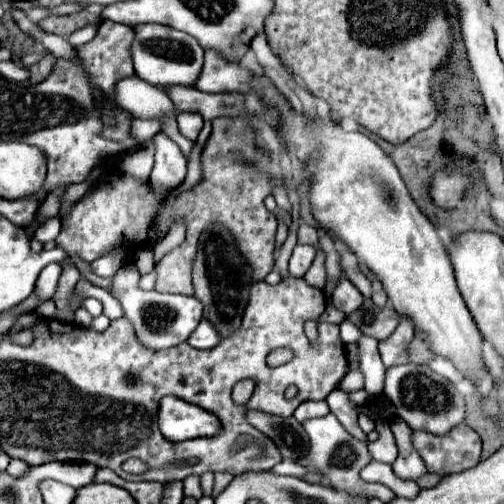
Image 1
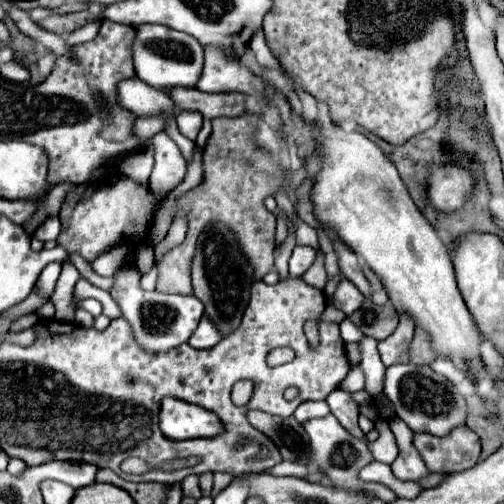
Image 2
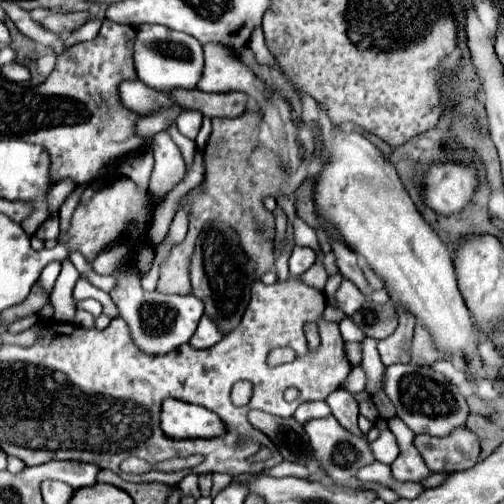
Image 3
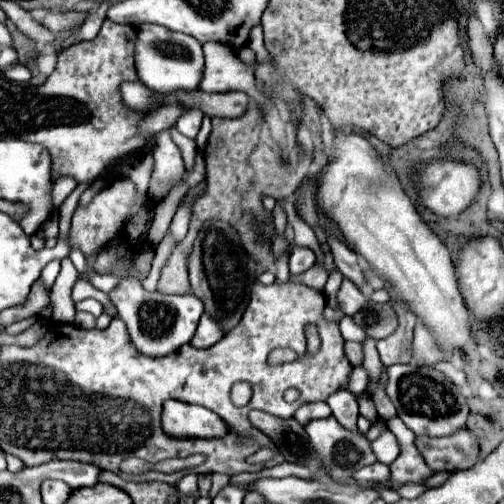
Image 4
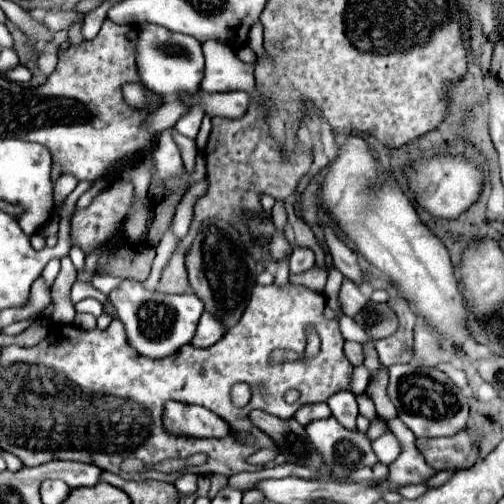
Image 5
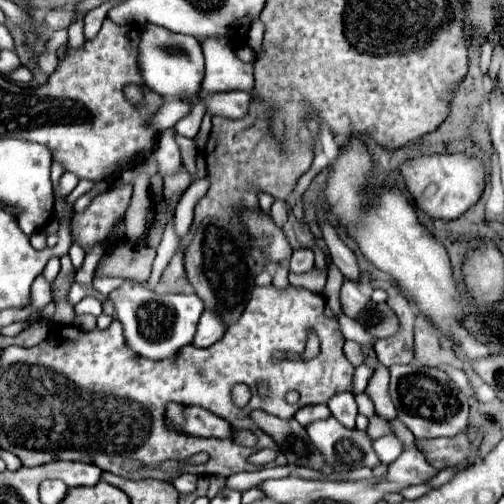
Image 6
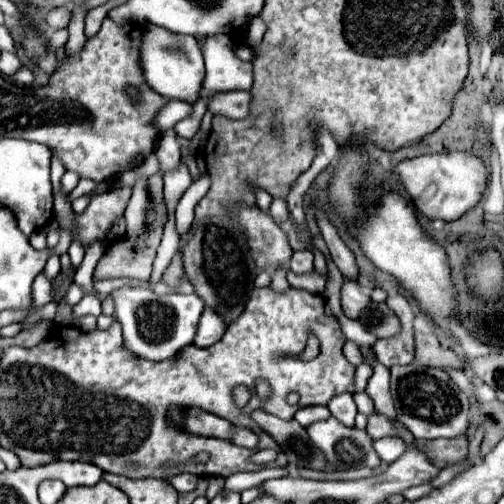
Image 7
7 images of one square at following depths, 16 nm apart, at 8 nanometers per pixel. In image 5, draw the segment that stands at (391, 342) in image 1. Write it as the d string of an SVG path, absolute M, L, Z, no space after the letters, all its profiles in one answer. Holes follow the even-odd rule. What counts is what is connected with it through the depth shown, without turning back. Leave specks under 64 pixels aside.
M390 298L388 300L390 308L396 312L400 326L398 330L384 338L384 340L376 340L376 350L380 356L380 362L388 368L392 364L408 364L412 358L412 328L416 322L416 314L410 310L410 306L400 300L400 298Z

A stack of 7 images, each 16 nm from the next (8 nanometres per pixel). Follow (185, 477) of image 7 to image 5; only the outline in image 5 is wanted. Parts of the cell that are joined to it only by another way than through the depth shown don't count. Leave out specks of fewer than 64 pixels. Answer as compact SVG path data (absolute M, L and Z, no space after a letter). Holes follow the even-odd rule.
M184 474L180 480L174 482L174 486L180 494L196 494L196 480L198 480L196 474Z

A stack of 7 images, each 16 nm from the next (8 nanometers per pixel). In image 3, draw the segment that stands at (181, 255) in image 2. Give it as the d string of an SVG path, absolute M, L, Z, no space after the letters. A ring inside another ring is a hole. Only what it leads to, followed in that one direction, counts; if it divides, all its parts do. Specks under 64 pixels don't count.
M186 234L186 240L182 244L178 244L176 248L172 248L168 258L162 262L156 290L164 292L164 294L190 294L192 286L190 286L190 276L188 276L188 260L192 258L192 252L194 252L192 250L192 242L188 240L188 234Z

